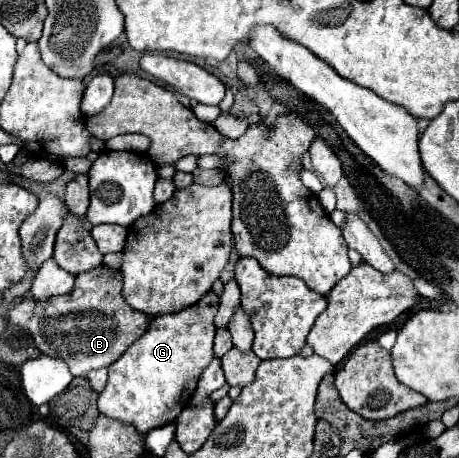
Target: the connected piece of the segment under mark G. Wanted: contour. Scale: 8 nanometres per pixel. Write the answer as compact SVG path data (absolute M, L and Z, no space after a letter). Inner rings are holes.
M208 291L198 303L164 317L156 317L148 331L134 341L128 351L108 367L108 385L100 393L98 409L102 415L134 425L140 433L148 433L158 425L174 423L180 411L190 403L196 383L214 359L214 315L218 297Z

